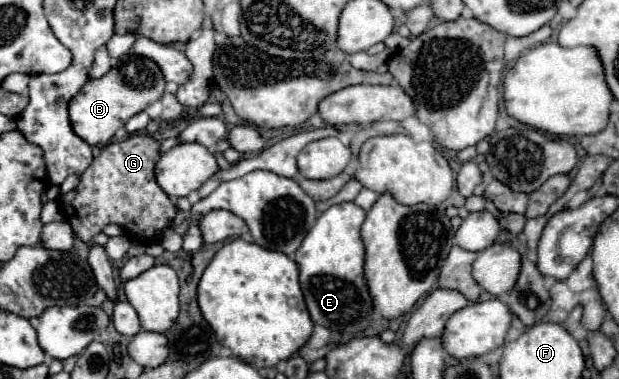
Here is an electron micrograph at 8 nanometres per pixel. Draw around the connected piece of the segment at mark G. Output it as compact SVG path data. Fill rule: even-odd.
M149 134L111 142L79 176L77 188L59 196L65 220L71 224L79 240L91 244L107 224L119 224L129 238L145 238L147 242L157 242L163 236L169 228L167 222L175 218L177 208L155 182L155 164L159 160L157 150L159 142Z

